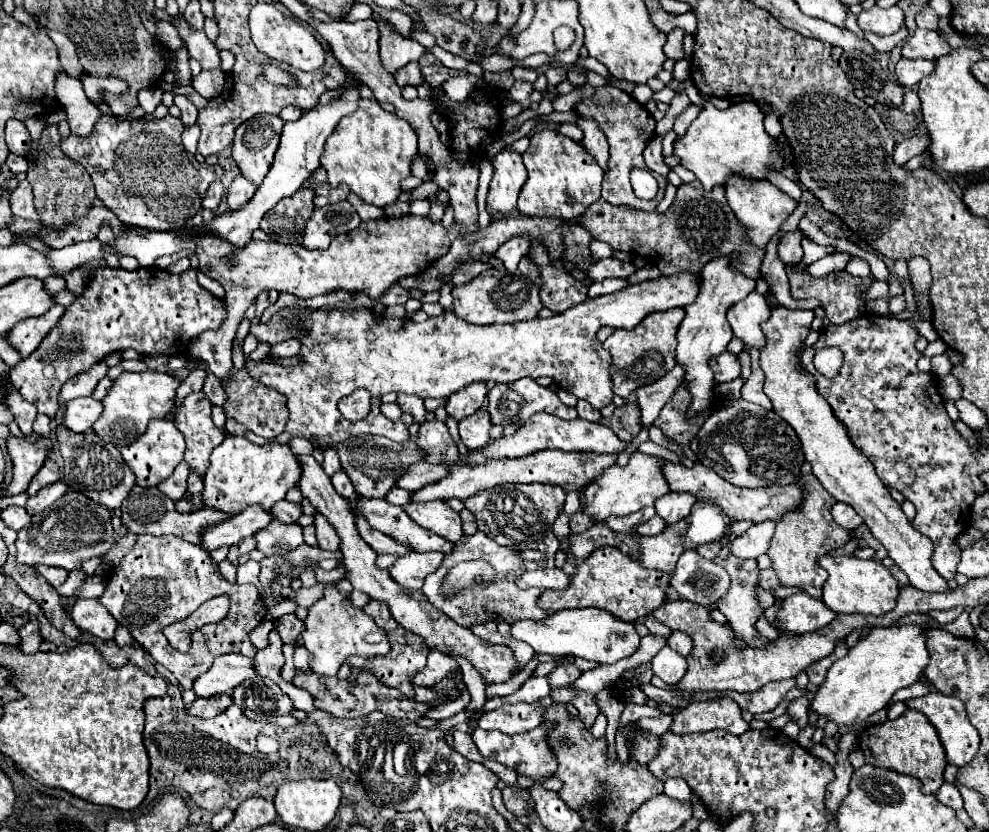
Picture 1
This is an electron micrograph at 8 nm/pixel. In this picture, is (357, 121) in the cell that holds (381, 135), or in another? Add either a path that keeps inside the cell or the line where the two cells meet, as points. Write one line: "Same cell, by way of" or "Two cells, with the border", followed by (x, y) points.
Same cell, by way of (364, 130)

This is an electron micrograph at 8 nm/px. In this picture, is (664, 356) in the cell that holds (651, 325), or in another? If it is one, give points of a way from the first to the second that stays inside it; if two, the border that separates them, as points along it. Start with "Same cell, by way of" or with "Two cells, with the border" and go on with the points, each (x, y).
Same cell, by way of (659, 337)

